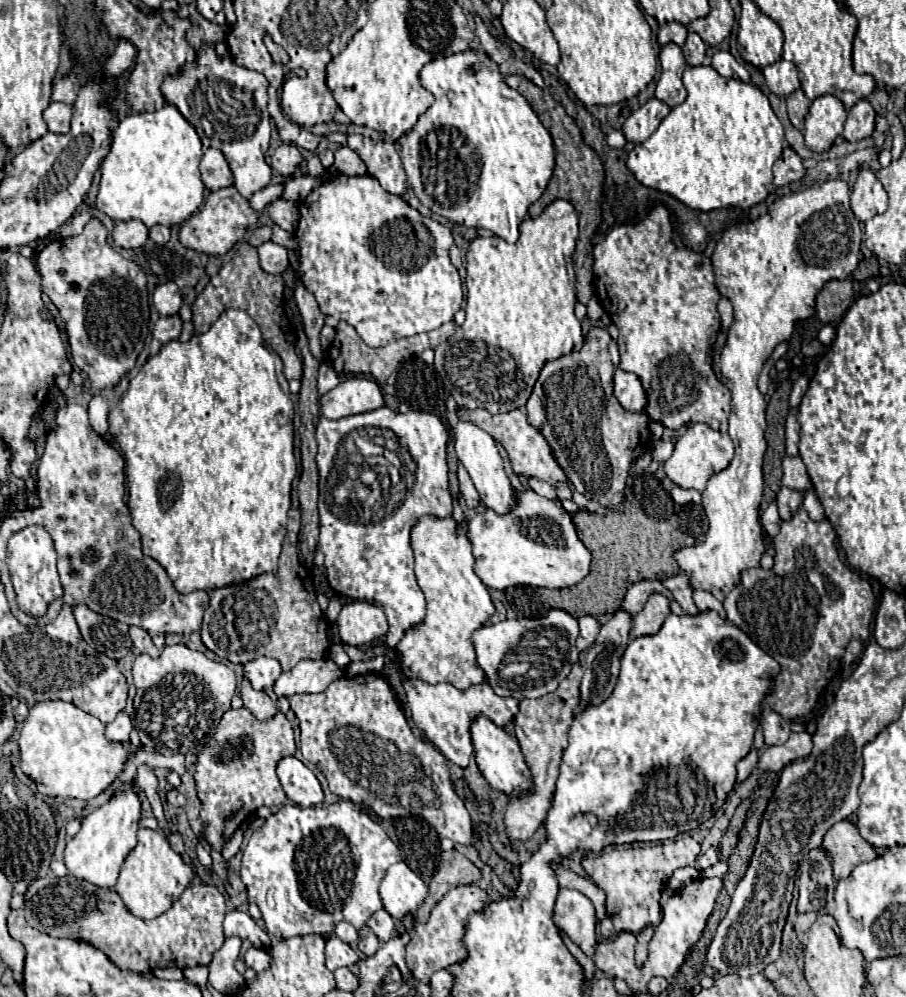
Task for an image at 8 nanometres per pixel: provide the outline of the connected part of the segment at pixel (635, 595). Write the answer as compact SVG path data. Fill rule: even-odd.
M647 579L647 581L639 581L639 583L633 583L621 603L623 609L629 609L629 613L639 613L645 605L645 601L653 595L653 593L661 593L665 595L669 601L673 601L673 593L659 581L659 579Z

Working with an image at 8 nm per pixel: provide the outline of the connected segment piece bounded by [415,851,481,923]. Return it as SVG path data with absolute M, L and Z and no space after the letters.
M445 851L441 853L441 863L437 873L429 881L429 891L425 901L419 905L415 917L419 923L425 923L429 919L431 909L441 901L441 897L457 887L457 885L471 885L481 879L481 871L461 853L457 851Z

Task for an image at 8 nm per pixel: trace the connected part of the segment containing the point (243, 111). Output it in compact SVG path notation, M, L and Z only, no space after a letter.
M211 43L201 45L195 61L185 63L177 75L169 75L161 85L161 93L165 101L175 105L181 111L181 115L195 127L203 147L219 149L225 155L233 171L233 177L235 177L235 189L245 199L249 199L255 191L267 187L271 179L271 167L265 163L265 153L269 149L269 139L271 139L271 117L267 111L267 87L269 87L269 81L265 79L263 73L239 67L231 57L219 55Z

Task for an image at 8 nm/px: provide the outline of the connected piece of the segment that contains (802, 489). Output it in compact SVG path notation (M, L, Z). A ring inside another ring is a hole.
M785 457L783 459L783 485L799 491L801 495L813 491L811 479L805 471L805 465L803 465L801 457Z

